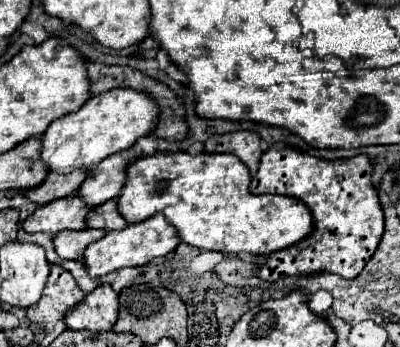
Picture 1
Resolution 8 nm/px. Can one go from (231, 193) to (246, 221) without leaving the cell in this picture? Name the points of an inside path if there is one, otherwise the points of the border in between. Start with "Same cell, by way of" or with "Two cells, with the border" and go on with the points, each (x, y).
Same cell, by way of (241, 213)

